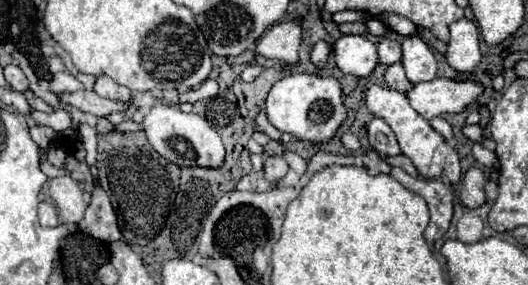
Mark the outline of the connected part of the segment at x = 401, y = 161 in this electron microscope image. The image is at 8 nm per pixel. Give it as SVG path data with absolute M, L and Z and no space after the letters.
M396 155L396 157L386 157L386 161L388 161L388 165L392 165L392 167L402 167L408 175L412 175L412 177L416 177L418 175L418 171L416 171L416 167L412 165L412 161L406 157L406 155Z

